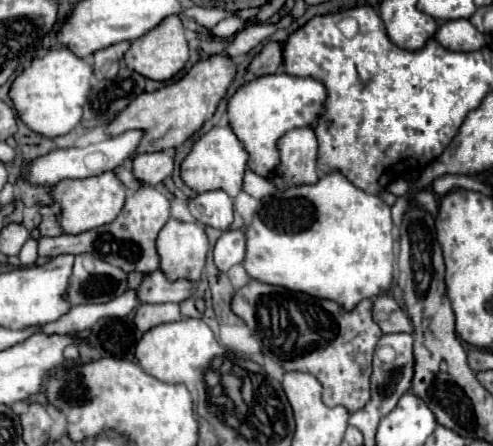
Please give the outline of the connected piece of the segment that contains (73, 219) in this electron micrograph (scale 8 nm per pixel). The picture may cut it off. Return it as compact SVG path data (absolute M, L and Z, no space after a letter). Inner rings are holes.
M107 171L103 175L87 177L87 179L65 179L53 185L53 197L63 207L63 213L61 213L63 231L75 235L113 221L113 217L121 213L127 195L125 195L125 185L117 179L117 175L113 171Z

